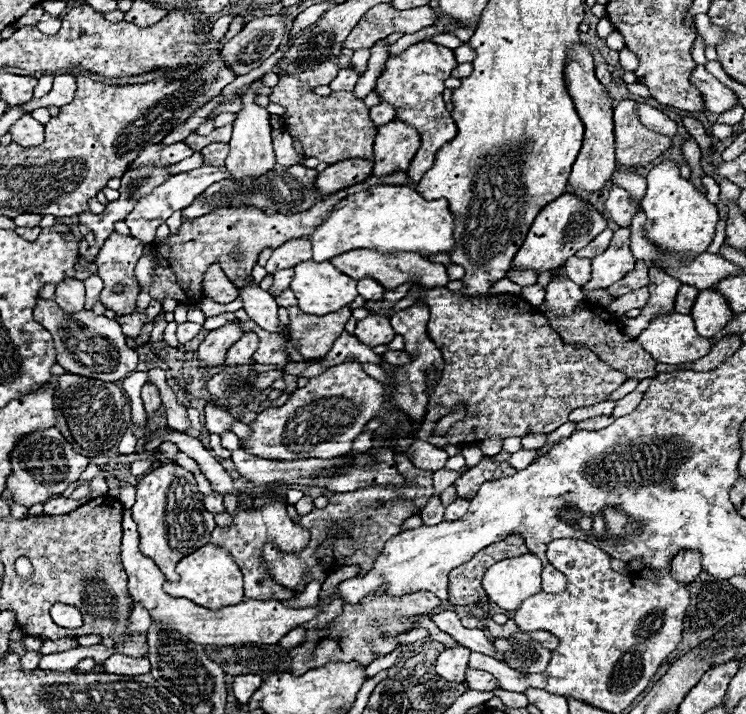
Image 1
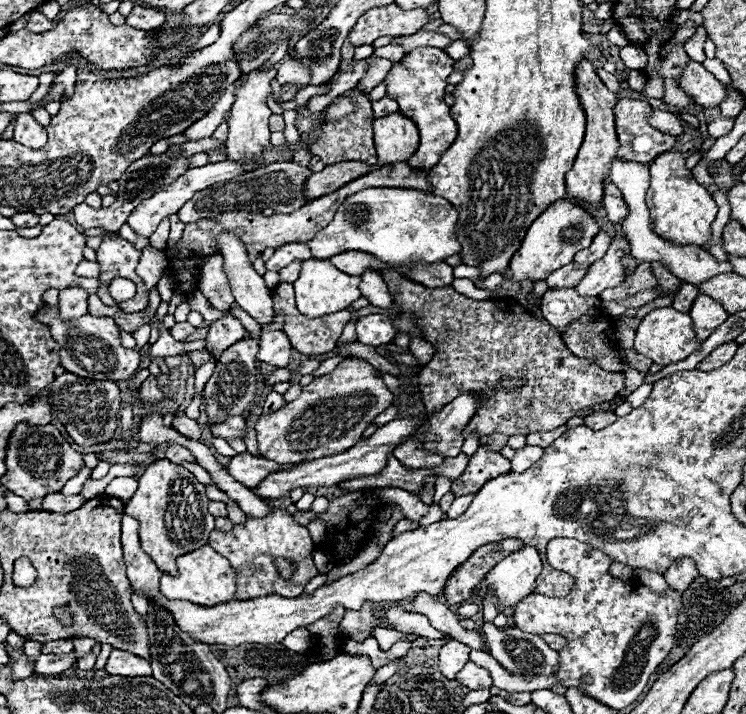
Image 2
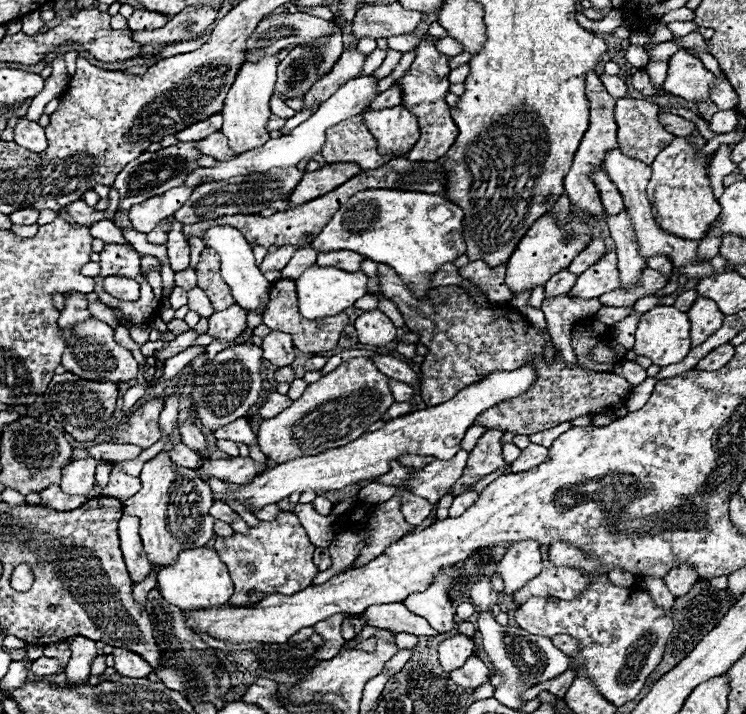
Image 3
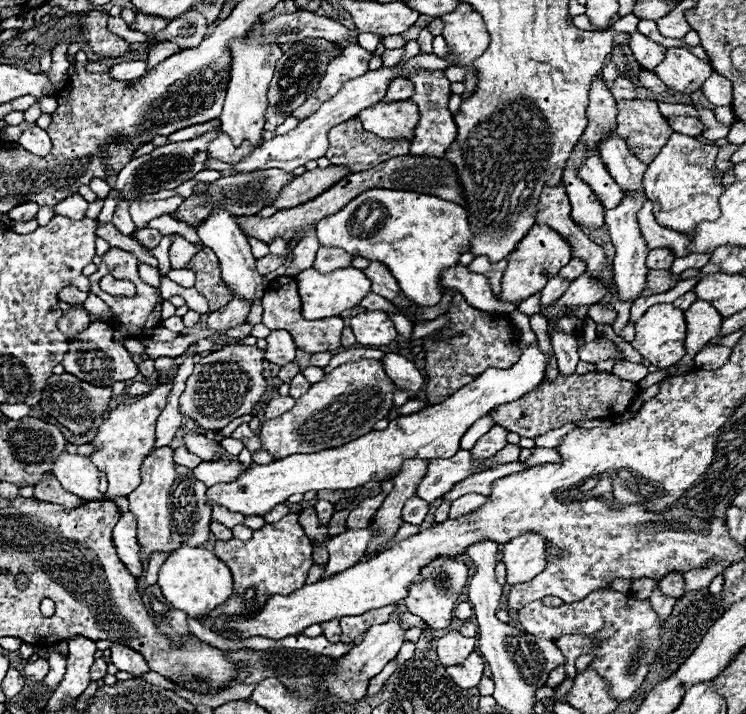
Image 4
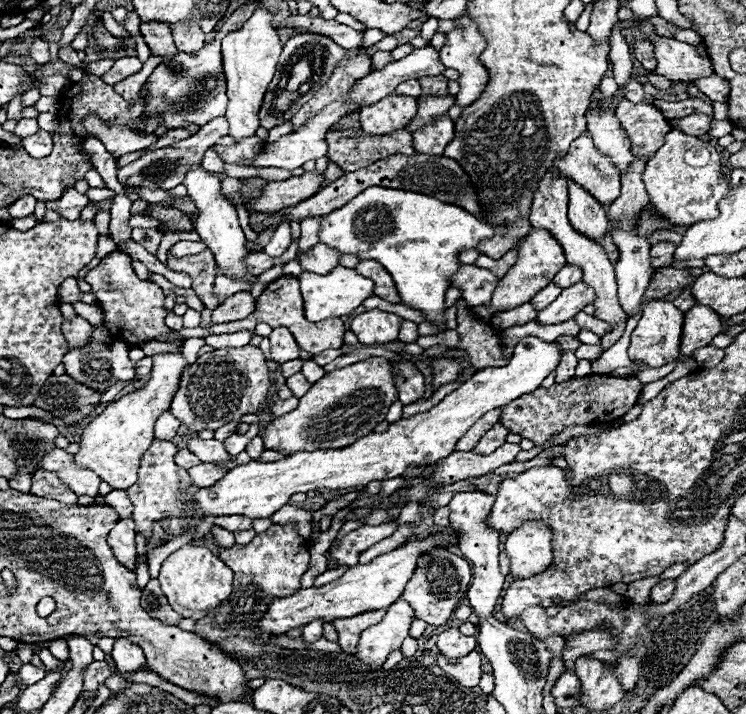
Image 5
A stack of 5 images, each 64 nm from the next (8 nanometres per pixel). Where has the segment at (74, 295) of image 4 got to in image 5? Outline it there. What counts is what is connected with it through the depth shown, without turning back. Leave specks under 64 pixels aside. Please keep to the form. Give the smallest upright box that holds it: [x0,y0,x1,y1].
[58,278,83,304]

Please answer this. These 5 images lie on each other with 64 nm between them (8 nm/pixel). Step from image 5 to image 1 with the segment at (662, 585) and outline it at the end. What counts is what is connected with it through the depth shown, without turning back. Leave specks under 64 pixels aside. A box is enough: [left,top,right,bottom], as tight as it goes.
[672,550,702,582]

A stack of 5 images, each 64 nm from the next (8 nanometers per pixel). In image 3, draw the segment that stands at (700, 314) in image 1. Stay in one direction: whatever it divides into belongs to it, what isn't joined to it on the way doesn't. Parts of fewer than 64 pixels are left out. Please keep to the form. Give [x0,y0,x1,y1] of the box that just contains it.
[688,296,724,346]

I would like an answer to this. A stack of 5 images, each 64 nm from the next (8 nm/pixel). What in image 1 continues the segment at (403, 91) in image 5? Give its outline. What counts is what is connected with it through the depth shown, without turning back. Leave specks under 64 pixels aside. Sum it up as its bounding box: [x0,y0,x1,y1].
[370,104,394,126]

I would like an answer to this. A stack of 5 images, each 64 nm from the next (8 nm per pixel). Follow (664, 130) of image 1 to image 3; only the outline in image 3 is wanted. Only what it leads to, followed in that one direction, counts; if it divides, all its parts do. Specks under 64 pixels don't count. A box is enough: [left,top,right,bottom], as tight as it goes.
[658,112,696,136]

